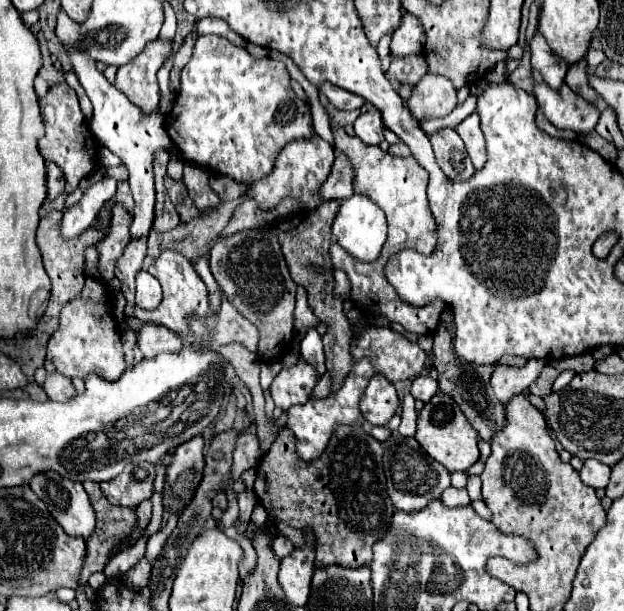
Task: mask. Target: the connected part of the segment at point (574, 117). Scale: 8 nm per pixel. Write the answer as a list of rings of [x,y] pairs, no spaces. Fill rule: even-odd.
[[[544,81],[534,83],[534,97],[544,113],[544,117],[558,129],[570,129],[576,133],[594,131],[596,119],[600,113],[594,105],[580,99],[572,89],[562,85],[562,89],[554,91]]]

